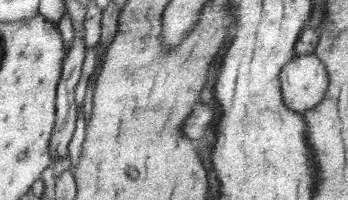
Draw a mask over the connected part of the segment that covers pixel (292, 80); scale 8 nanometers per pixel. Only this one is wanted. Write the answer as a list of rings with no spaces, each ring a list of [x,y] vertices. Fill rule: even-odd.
[[[314,53],[294,54],[280,71],[280,84],[286,107],[304,114],[322,101],[329,85],[328,72]]]

